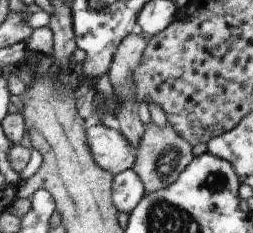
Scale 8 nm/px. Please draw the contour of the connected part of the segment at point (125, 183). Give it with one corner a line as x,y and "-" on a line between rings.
135,169
126,170
115,177
114,201
120,212
129,214
143,200
146,193
144,180

